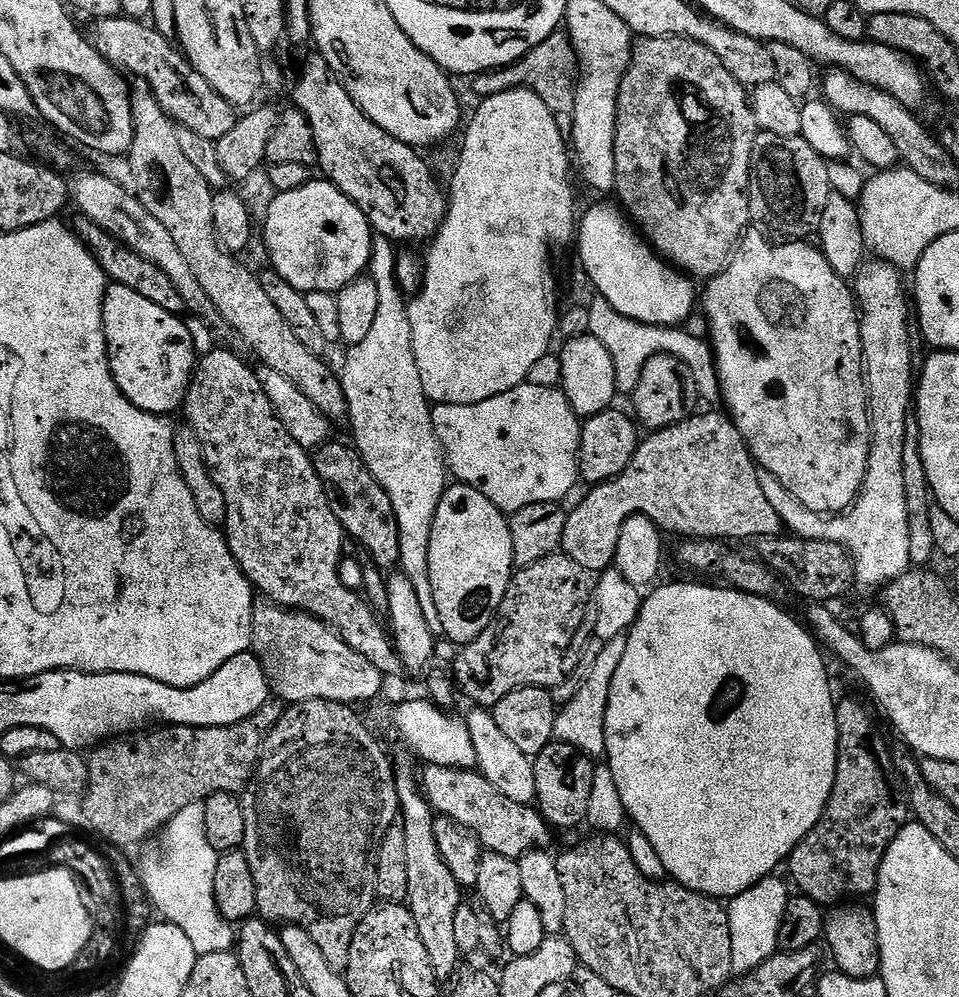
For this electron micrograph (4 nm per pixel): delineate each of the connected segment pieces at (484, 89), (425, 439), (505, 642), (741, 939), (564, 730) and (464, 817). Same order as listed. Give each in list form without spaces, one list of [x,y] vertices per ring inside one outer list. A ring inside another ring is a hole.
[[[557,30],[550,34],[550,38],[546,38],[546,42],[538,42],[534,50],[530,50],[514,63],[507,64],[504,68],[494,68],[490,72],[479,72],[478,75],[471,77],[470,84],[476,98],[502,94],[515,88],[525,88],[538,94],[538,98],[542,98],[542,103],[549,108],[550,114],[554,114],[560,129],[568,134],[572,130],[576,81],[579,73],[580,63],[576,57],[574,42],[568,37],[567,31]]]
[[[379,234],[373,235],[372,253],[366,272],[372,277],[374,286],[378,286],[378,314],[374,318],[370,334],[366,334],[362,342],[347,349],[348,357],[344,360],[344,369],[339,369],[338,375],[348,403],[347,419],[352,420],[352,436],[356,439],[354,447],[372,477],[380,483],[380,489],[388,496],[392,513],[396,516],[396,529],[400,539],[399,571],[408,576],[410,582],[414,582],[414,590],[418,590],[418,602],[422,602],[422,614],[426,614],[426,622],[433,634],[440,634],[442,620],[438,618],[438,610],[434,606],[434,594],[428,577],[428,547],[434,514],[446,487],[446,465],[432,425],[433,405],[424,395],[422,378],[418,374],[414,358],[406,296],[400,291],[400,283],[396,280],[397,255],[398,248],[393,241]]]
[[[553,554],[534,562],[529,568],[519,569],[513,575],[512,584],[506,590],[506,598],[491,628],[474,642],[463,645],[452,664],[452,676],[456,684],[476,706],[493,706],[512,691],[536,687],[551,690],[576,673],[587,640],[596,630],[596,585],[593,577],[569,556]]]
[[[771,876],[729,901],[731,962],[735,973],[744,975],[752,972],[779,949],[778,929],[790,895],[789,885],[785,884],[778,876]]]
[[[619,636],[613,640],[607,641],[602,650],[602,654],[594,661],[594,666],[588,674],[583,677],[578,694],[570,698],[570,702],[563,705],[556,713],[555,739],[562,744],[569,744],[584,752],[593,758],[604,756],[604,747],[606,746],[606,706],[610,698],[610,682],[614,682],[614,670],[618,670],[618,662],[622,662],[622,654],[626,654],[627,639]]]
[[[427,765],[422,772],[422,791],[433,813],[467,828],[480,840],[481,849],[519,860],[528,852],[548,846],[553,829],[532,804],[519,804],[506,798],[498,786],[490,783],[478,770]]]

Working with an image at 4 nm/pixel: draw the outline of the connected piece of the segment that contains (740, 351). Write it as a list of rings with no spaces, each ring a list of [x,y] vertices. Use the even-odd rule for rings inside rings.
[[[749,227],[736,251],[733,252],[731,260],[718,275],[707,281],[708,289],[705,292],[703,289],[702,292],[702,308],[704,304],[704,316],[708,319],[707,335],[710,337],[710,352],[711,355],[712,352],[716,355],[716,372],[720,375],[720,392],[724,395],[723,407],[738,426],[757,465],[763,471],[774,474],[774,478],[778,478],[778,482],[782,482],[782,486],[786,486],[790,494],[794,494],[794,498],[802,502],[802,506],[825,514],[845,512],[856,500],[862,482],[866,478],[872,430],[865,388],[864,350],[860,337],[861,315],[856,297],[849,281],[831,268],[830,262],[815,243],[793,239],[791,242],[782,242],[786,244],[780,244],[775,248],[759,231],[761,231],[759,227]]]

